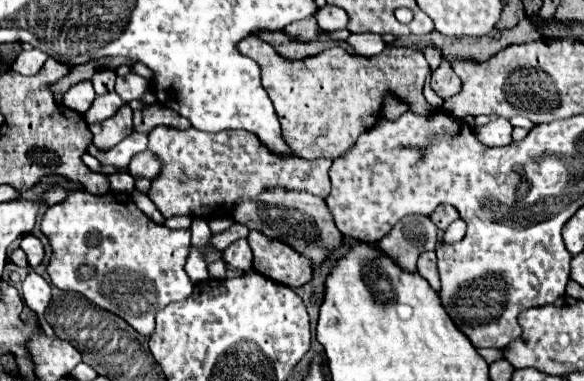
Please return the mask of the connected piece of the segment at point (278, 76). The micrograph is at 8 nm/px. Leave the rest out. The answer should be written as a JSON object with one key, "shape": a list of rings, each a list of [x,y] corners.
{"shape":[[[247,36],[237,42],[237,50],[243,56],[249,56],[259,64],[263,88],[267,90],[267,94],[275,106],[275,114],[283,128],[283,138],[293,148],[293,152],[301,158],[335,160],[343,152],[347,152],[353,146],[353,142],[357,140],[357,136],[363,134],[365,130],[373,128],[375,122],[381,118],[381,106],[383,106],[385,94],[399,96],[401,100],[407,102],[409,110],[413,110],[413,112],[419,112],[419,114],[435,112],[435,108],[431,104],[427,104],[427,100],[423,98],[423,84],[425,84],[427,76],[431,74],[431,68],[427,64],[425,56],[413,48],[385,48],[381,54],[365,58],[365,56],[351,56],[343,48],[333,46],[329,50],[325,50],[317,56],[305,58],[305,60],[285,60],[267,42],[259,40],[257,36]]]}

